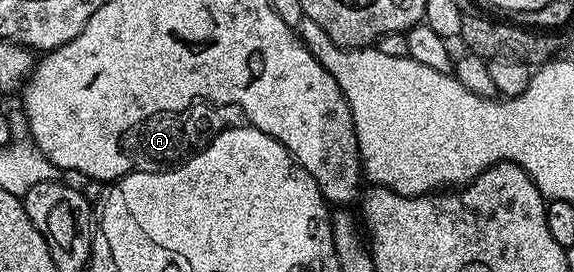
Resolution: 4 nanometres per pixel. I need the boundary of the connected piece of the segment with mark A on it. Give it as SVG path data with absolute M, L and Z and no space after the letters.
M194 93L187 105L181 103L175 105L175 109L151 109L151 113L143 113L143 117L131 121L131 125L123 125L123 129L115 133L115 149L119 149L119 161L123 164L124 173L158 175L183 169L183 165L195 161L195 157L202 155L221 134L235 129L252 129L267 135L267 129L263 129L263 125L255 125L255 121L251 121L251 113L247 113L247 108L239 105L239 101L219 101L219 97Z

